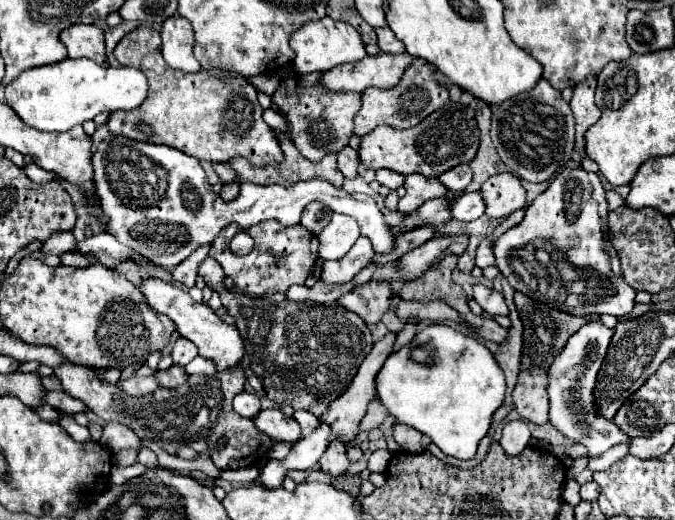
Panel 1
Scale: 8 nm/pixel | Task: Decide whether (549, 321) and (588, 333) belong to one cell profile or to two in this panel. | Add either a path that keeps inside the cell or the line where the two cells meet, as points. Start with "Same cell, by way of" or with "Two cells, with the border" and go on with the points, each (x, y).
Two cells, with the border (552, 364), (554, 357), (557, 357), (557, 354), (561, 352), (562, 347), (565, 347), (570, 335), (573, 335), (587, 322), (600, 321)

